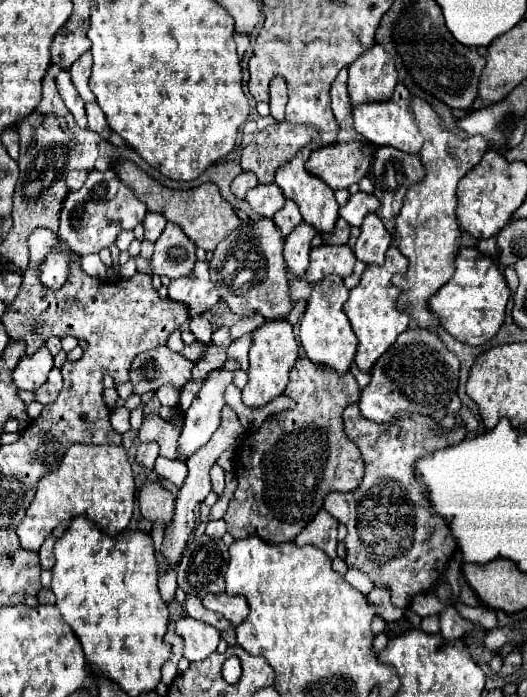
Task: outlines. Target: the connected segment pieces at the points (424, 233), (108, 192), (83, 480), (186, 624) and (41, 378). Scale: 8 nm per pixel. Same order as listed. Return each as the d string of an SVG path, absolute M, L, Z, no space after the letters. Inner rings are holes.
M412 96L412 112L424 136L424 146L418 156L426 174L420 184L416 182L408 188L404 206L396 216L396 244L410 264L406 274L396 274L392 278L392 284L400 290L400 298L396 300L398 310L408 314L416 328L438 332L438 328L442 328L442 322L430 310L428 302L432 294L438 292L440 286L444 286L456 270L456 256L462 240L456 220L456 186L458 180L482 160L484 152L488 150L488 140L484 136L468 136L464 140L458 138L444 126L444 120L434 112L434 108L418 96Z
M90 170L88 178L82 188L70 192L66 196L66 202L60 210L60 246L50 252L50 256L40 264L40 280L48 288L60 288L66 282L66 254L74 252L80 256L100 252L102 248L108 248L120 230L134 230L136 224L140 224L146 216L144 204L136 200L134 192L122 184L112 170L98 172Z
M72 444L64 454L58 470L46 474L38 482L36 496L26 510L24 520L16 528L24 550L40 550L42 542L60 524L82 514L90 522L98 524L110 536L122 532L134 510L134 476L124 446L96 446L96 444Z
M184 616L176 622L176 632L184 638L184 658L190 662L208 658L212 652L216 652L220 642L220 632L216 628L190 616Z
M40 348L36 354L32 356L24 356L12 378L14 384L18 384L18 390L36 390L38 386L42 386L48 378L48 372L54 368L54 358L48 352L48 348Z

